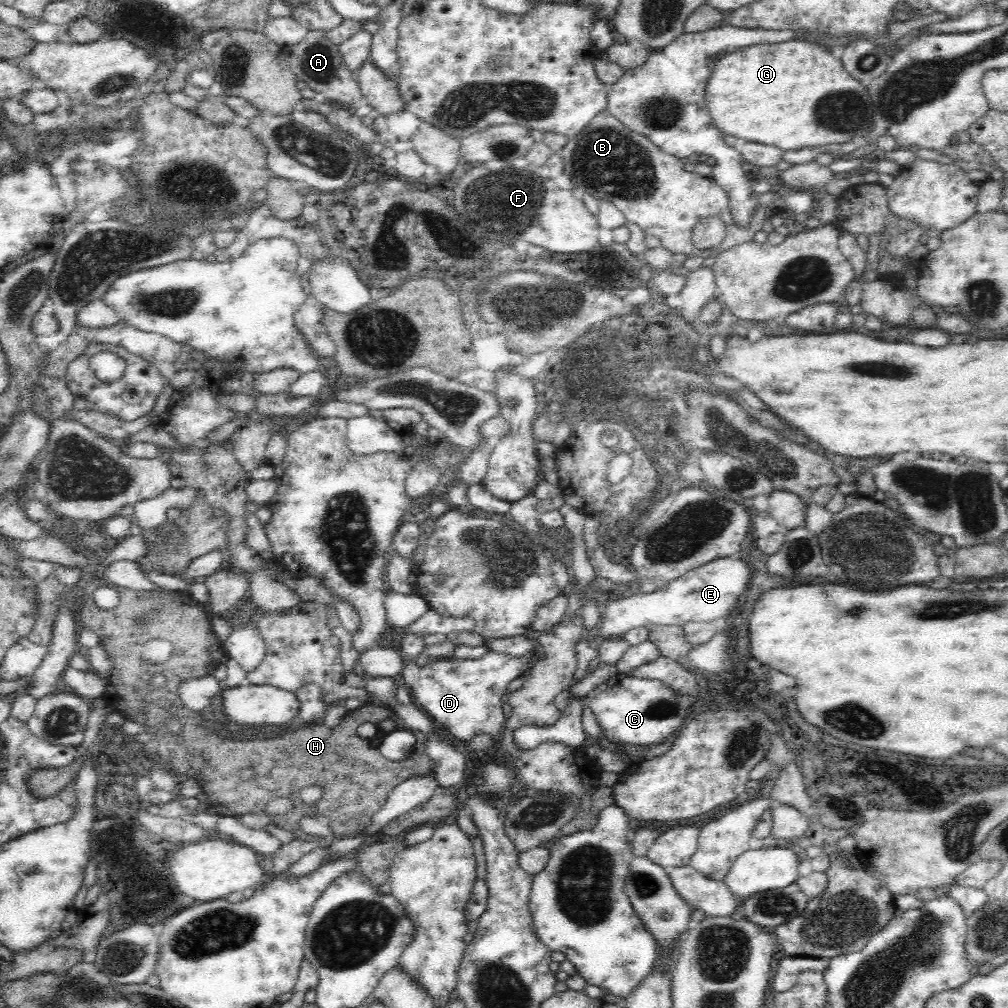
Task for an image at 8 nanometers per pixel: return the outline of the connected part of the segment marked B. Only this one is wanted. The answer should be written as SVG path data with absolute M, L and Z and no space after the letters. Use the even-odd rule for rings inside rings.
M604 110L595 116L580 134L569 137L557 154L564 158L564 170L566 174L574 176L572 180L586 188L588 194L592 194L599 201L612 203L624 215L624 220L634 222L645 235L652 235L660 241L660 246L666 248L672 254L683 254L691 257L696 255L715 258L722 251L730 250L738 244L744 244L753 240L754 235L762 230L763 222L768 216L768 210L764 205L752 208L750 212L750 226L740 229L732 218L732 209L728 193L713 179L712 176L702 176L696 171L688 172L684 169L685 161L671 154L664 154L648 137L638 134L626 128L618 119ZM702 216L719 216L727 228L724 240L715 248L707 252L697 249L692 244L692 228Z

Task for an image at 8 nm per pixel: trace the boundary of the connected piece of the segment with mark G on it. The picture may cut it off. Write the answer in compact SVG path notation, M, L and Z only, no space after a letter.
M792 39L725 52L711 71L705 100L710 120L714 127L722 130L723 136L774 146L784 152L824 148L828 144L839 146L855 136L866 138L873 130L874 105L867 88L846 72L838 53L832 53L810 40Z

